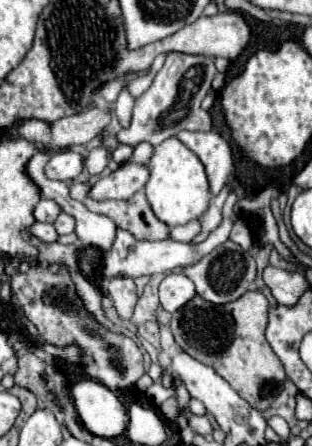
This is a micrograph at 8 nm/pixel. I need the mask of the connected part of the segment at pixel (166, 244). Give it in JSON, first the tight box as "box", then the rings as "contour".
{"box":[103,193,237,279],"contour":[[[231,193],[229,199],[225,201],[223,207],[223,225],[215,231],[209,233],[209,237],[201,243],[201,245],[193,245],[193,243],[179,243],[173,239],[165,239],[165,241],[139,241],[135,237],[131,237],[131,233],[127,233],[125,229],[117,229],[115,233],[115,241],[111,245],[111,249],[107,249],[107,253],[103,255],[103,275],[105,279],[111,277],[143,277],[143,275],[153,275],[153,273],[167,273],[173,271],[177,267],[187,267],[197,263],[203,255],[211,253],[215,247],[223,245],[223,241],[229,239],[229,231],[233,227],[235,215],[233,215],[233,203],[237,201],[237,197]]]}

